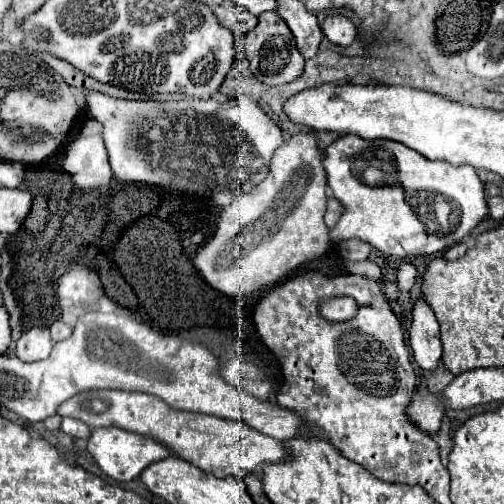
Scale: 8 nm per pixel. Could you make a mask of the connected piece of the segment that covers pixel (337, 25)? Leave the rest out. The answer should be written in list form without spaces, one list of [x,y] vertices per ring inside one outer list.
[[[343,14],[327,16],[327,20],[323,20],[321,28],[323,28],[325,36],[329,38],[329,42],[339,44],[339,46],[349,46],[357,36],[357,28],[355,28],[353,20]]]

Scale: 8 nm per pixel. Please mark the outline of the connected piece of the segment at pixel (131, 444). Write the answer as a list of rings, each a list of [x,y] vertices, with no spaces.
[[[111,426],[109,428],[95,428],[91,432],[89,442],[87,442],[87,452],[93,456],[97,466],[109,478],[113,478],[117,482],[129,482],[137,474],[141,474],[141,470],[147,464],[169,456],[169,450],[163,444],[155,442],[153,438],[141,436],[141,434],[135,434],[135,432],[127,432],[127,430],[121,430],[121,428],[111,428]]]

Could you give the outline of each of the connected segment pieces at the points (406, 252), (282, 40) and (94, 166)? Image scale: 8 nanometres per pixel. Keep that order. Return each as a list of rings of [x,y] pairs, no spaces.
[[[347,134],[341,136],[339,140],[335,140],[333,144],[329,144],[325,148],[325,158],[323,158],[323,166],[327,172],[327,182],[333,190],[333,196],[345,206],[345,214],[341,216],[341,220],[337,222],[337,226],[331,230],[331,240],[339,242],[339,240],[351,240],[351,238],[359,238],[369,242],[373,248],[377,248],[379,252],[383,252],[385,256],[395,256],[395,258],[403,258],[403,260],[411,260],[415,256],[431,256],[435,252],[447,250],[453,244],[461,242],[465,236],[469,236],[469,232],[489,214],[489,204],[487,204],[487,194],[485,194],[485,184],[479,180],[475,168],[471,166],[451,166],[449,162],[431,162],[425,156],[421,156],[419,152],[393,142],[393,140],[363,140],[355,134]]]
[[[277,12],[261,14],[261,22],[245,36],[243,52],[251,64],[251,72],[255,74],[255,78],[259,78],[265,84],[285,84],[303,74],[305,60],[295,46],[291,30],[287,30],[287,24],[283,22],[283,18],[279,18]]]
[[[91,118],[83,120],[77,134],[67,142],[61,170],[73,176],[77,190],[99,190],[101,196],[107,194],[113,172],[101,132],[91,132]]]

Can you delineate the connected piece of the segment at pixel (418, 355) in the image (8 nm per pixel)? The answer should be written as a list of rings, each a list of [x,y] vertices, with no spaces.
[[[423,298],[415,302],[413,308],[413,322],[409,330],[409,344],[415,354],[415,362],[423,370],[435,370],[441,358],[441,342],[439,342],[439,324],[437,318],[427,306]]]

